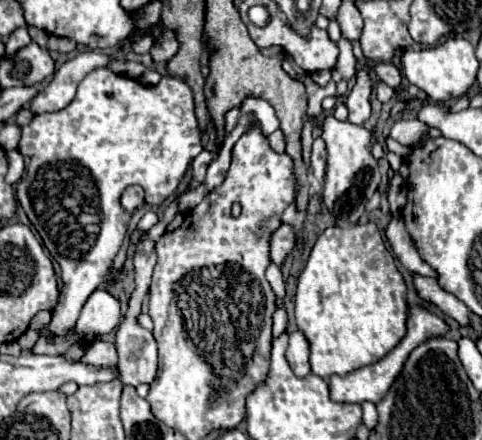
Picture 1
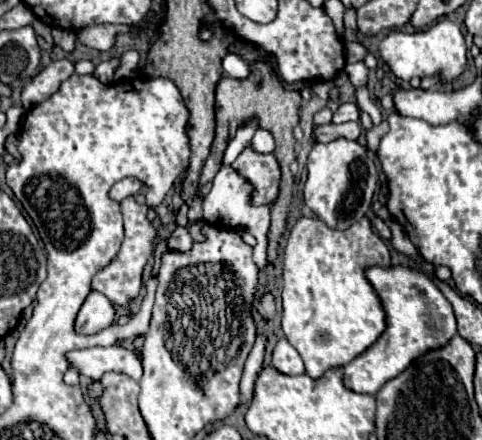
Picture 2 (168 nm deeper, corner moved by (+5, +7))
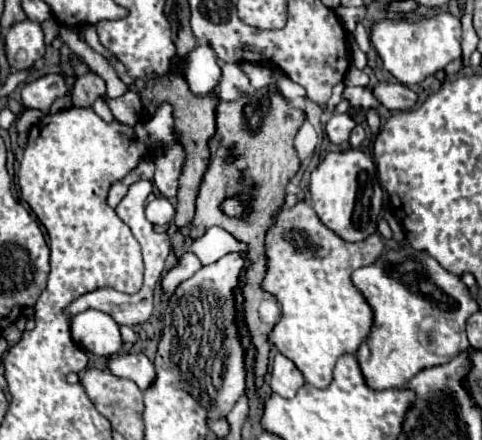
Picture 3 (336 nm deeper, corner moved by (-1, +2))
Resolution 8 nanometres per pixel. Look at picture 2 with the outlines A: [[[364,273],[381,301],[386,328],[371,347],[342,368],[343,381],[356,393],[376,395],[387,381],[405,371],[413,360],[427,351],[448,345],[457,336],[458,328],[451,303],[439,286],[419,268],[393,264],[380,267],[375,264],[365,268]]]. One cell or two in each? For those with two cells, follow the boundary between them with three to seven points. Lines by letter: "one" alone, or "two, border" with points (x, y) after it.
A: one

